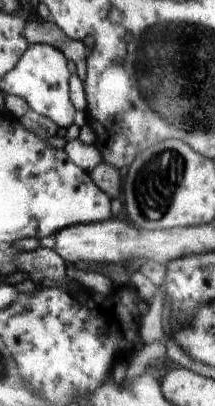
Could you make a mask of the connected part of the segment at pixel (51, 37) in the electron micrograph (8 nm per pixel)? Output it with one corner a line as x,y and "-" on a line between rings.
33,20
25,26
25,38
29,44
45,44
45,46
55,46
67,60
75,64
75,74
81,82
85,82
87,76
87,50
83,46
83,40
73,40
69,38
63,30
59,30
57,24
51,20

